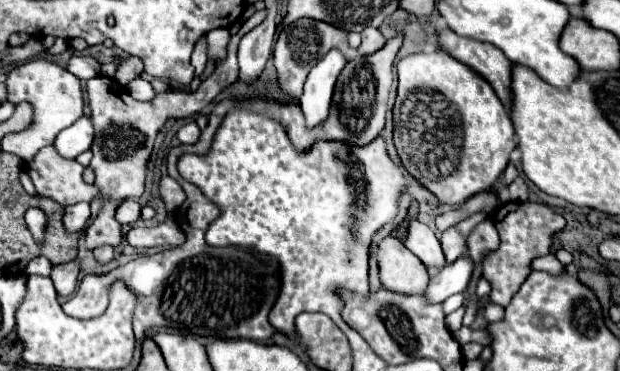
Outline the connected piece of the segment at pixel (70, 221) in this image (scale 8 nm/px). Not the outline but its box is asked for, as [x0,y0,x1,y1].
[63,202,89,234]

